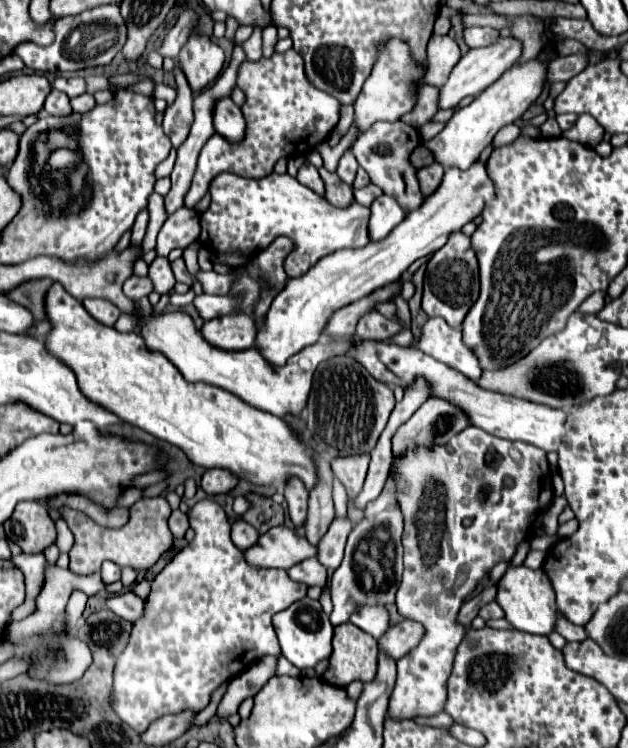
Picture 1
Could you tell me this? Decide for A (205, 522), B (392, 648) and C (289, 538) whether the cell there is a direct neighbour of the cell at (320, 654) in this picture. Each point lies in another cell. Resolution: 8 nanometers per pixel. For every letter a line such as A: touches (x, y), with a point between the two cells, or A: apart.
A: touches (273, 625)
B: apart
C: apart

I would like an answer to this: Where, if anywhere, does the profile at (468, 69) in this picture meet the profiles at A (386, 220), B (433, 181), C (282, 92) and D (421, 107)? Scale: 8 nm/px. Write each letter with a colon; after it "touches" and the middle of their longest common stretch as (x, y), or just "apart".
A: apart
B: apart
C: apart
D: touches (436, 98)

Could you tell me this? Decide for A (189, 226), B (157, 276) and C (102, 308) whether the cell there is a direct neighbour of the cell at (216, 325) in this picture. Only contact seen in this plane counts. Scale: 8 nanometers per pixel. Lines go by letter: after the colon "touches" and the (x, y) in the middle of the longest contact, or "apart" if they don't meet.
A: apart
B: apart
C: apart

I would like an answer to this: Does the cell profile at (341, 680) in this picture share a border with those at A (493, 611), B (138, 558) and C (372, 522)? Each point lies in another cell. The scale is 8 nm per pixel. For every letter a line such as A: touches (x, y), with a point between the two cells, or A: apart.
A: apart
B: apart
C: touches (341, 623)

